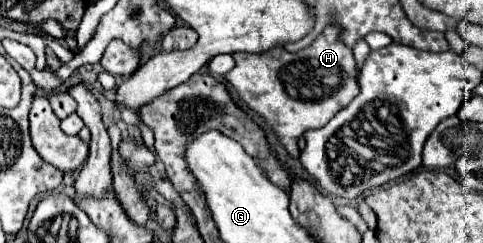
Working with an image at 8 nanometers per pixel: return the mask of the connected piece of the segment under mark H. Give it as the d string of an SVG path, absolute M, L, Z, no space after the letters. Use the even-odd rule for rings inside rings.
M335 21L329 23L309 47L297 53L283 53L283 47L275 47L265 53L233 53L233 57L235 67L225 79L253 111L265 117L294 159L300 156L297 139L305 131L325 127L335 113L359 95L357 63L353 51L341 41L341 27Z

